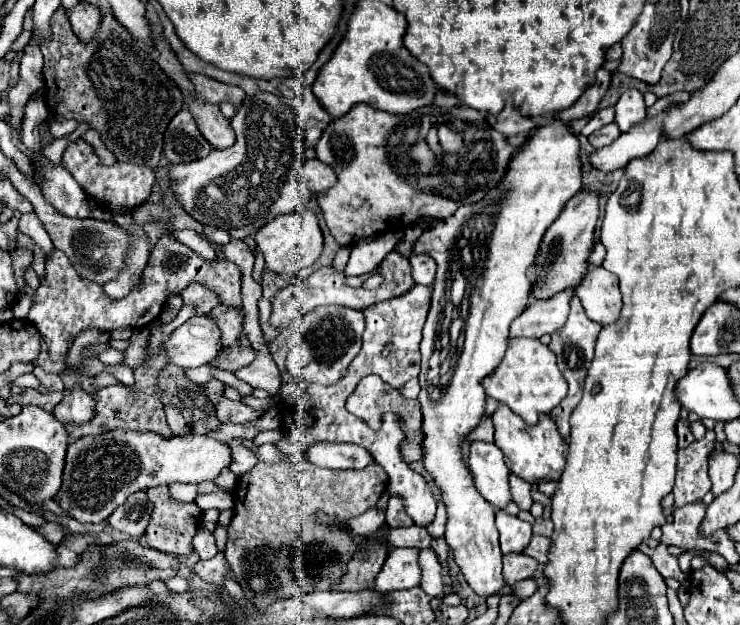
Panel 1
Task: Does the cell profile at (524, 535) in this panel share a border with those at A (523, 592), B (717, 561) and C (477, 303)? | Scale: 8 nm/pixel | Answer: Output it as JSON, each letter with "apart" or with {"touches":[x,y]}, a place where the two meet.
{"A":"apart","B":"apart","C":{"touches":[498,533]}}

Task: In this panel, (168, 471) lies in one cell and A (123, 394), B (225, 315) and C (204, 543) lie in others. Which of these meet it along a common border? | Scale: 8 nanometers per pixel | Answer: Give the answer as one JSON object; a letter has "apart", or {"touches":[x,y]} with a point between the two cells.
{"A":{"touches":[123,429]},"B":"apart","C":"apart"}

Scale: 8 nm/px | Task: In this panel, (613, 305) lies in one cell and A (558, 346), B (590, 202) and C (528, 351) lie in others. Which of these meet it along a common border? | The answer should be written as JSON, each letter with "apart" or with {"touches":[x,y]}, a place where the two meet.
{"A":{"touches":[585,311]},"B":{"touches":[583,279]},"C":"apart"}

